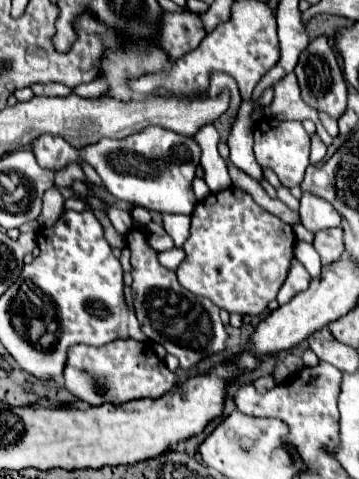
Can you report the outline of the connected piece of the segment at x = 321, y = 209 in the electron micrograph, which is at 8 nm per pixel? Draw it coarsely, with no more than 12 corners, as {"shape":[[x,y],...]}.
{"shape":[[303,192],[301,222],[319,232],[341,226],[341,216],[327,200]]}

